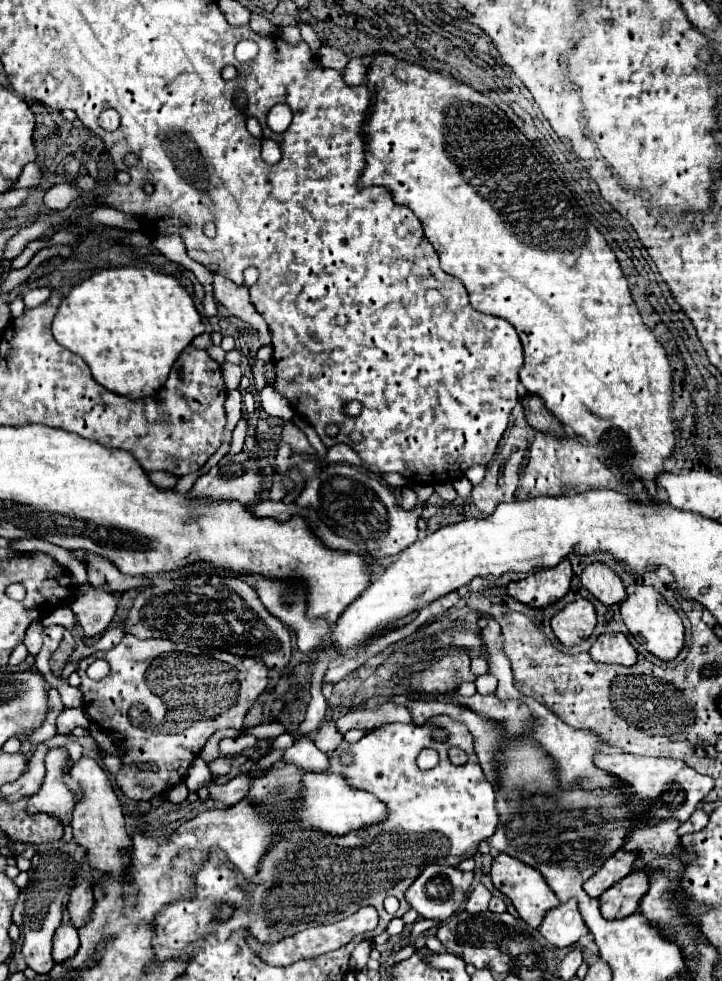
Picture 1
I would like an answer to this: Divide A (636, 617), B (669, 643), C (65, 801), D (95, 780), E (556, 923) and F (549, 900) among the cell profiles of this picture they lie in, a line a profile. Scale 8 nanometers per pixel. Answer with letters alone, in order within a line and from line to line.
A B
C
D
E
F

